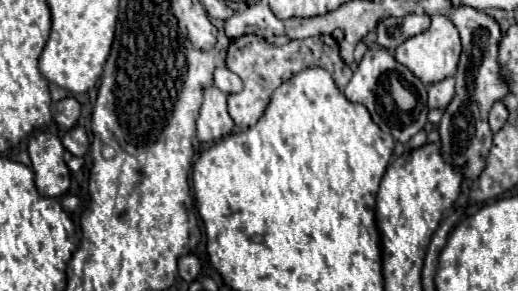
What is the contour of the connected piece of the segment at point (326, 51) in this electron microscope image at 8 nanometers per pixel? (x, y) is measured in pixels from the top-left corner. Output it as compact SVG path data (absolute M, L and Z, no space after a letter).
M246 34L246 36L230 42L226 66L234 74L238 74L244 82L242 92L228 96L228 112L230 112L232 120L236 122L236 126L242 130L248 126L254 126L260 120L266 106L270 104L272 92L282 82L290 80L294 74L302 72L308 66L326 68L334 76L334 82L338 84L338 88L344 88L352 78L352 70L340 58L338 42L332 36L314 36L314 38L304 38L304 40L292 40L284 46L272 46L272 44L268 44L266 38L262 38L258 34Z

